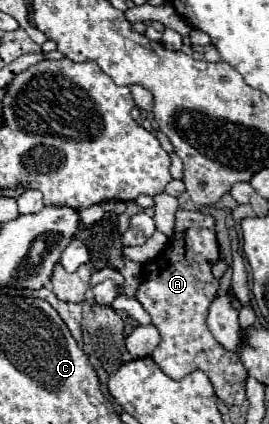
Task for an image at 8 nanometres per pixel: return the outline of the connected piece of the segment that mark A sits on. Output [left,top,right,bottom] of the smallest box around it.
[136,211,248,405]

